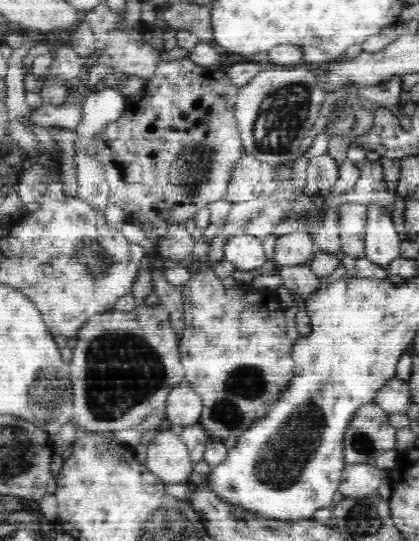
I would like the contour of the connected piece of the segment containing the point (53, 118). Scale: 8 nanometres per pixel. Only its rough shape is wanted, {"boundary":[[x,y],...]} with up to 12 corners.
{"boundary":[[74,99],[64,106],[42,103],[29,112],[38,127],[74,131],[81,104]]}

